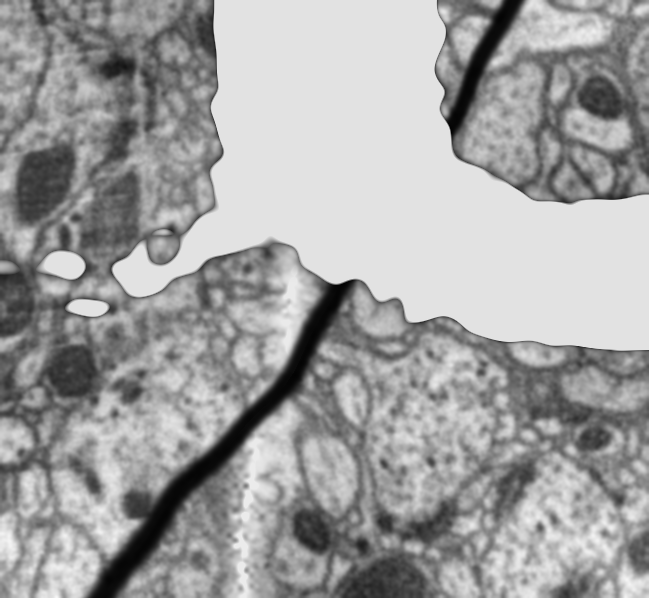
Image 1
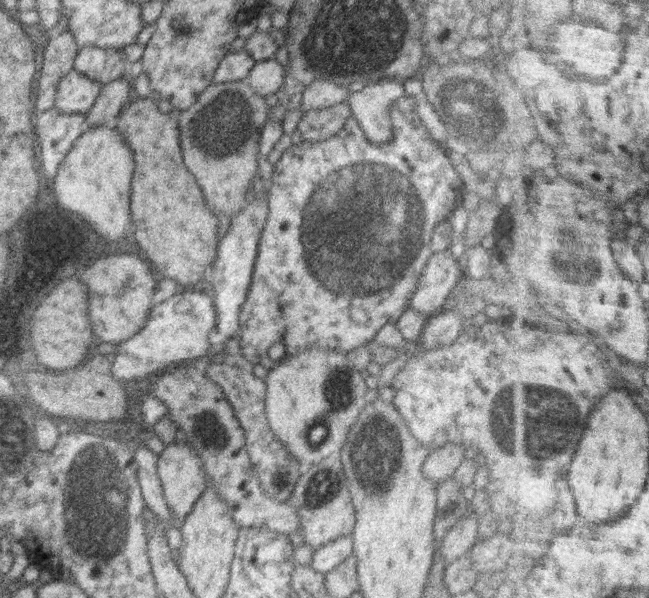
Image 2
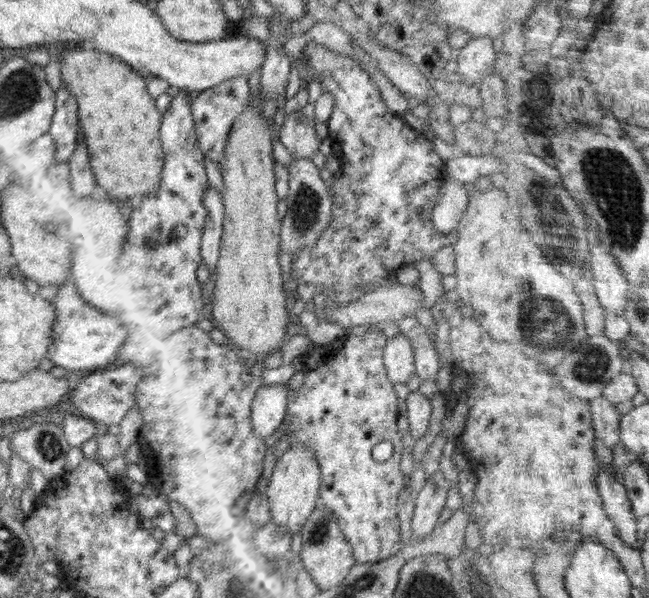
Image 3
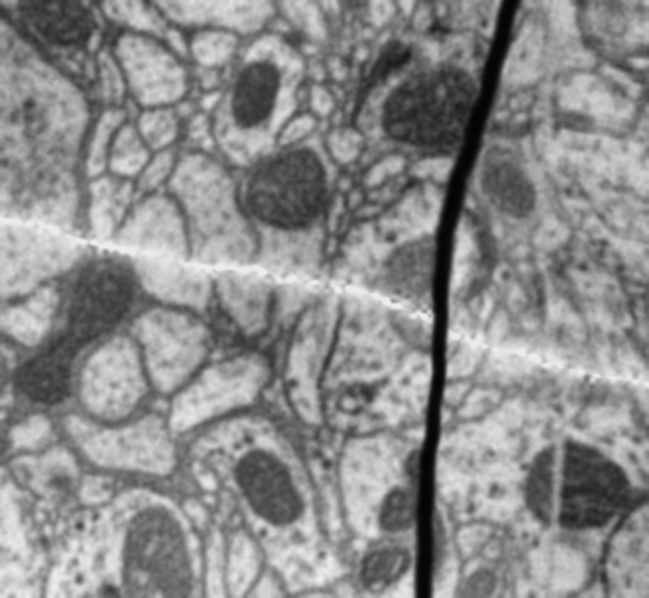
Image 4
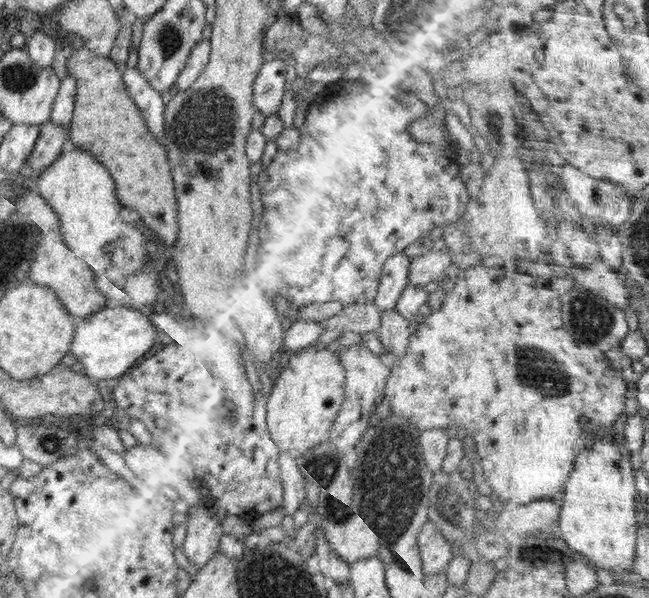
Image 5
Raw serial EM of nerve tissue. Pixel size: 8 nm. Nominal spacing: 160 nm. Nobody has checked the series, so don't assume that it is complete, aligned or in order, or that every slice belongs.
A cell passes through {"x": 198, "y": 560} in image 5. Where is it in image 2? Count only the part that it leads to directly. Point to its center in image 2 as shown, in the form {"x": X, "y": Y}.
{"x": 182, "y": 474}

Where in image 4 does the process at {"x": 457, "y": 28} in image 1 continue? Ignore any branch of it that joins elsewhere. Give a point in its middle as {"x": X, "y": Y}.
{"x": 211, "y": 49}

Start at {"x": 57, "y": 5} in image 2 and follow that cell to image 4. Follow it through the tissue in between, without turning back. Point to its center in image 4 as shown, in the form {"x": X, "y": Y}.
{"x": 114, "y": 86}

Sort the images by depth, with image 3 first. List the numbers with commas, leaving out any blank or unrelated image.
3, 1, 5, 4, 2

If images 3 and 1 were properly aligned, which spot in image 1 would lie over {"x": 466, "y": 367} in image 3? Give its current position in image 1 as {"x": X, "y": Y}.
{"x": 198, "y": 379}

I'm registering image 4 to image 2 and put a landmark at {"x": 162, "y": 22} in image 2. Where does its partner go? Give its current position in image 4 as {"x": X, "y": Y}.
{"x": 228, "y": 79}

